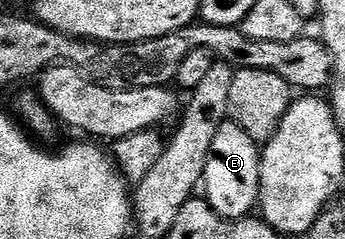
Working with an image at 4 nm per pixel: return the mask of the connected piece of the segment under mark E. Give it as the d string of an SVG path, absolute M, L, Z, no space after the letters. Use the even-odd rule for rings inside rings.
M231 119L218 127L218 135L214 135L214 143L210 143L210 155L206 159L206 171L202 182L202 193L219 217L228 221L236 221L239 217L249 216L257 208L260 200L260 154L261 146L242 127L238 127Z

